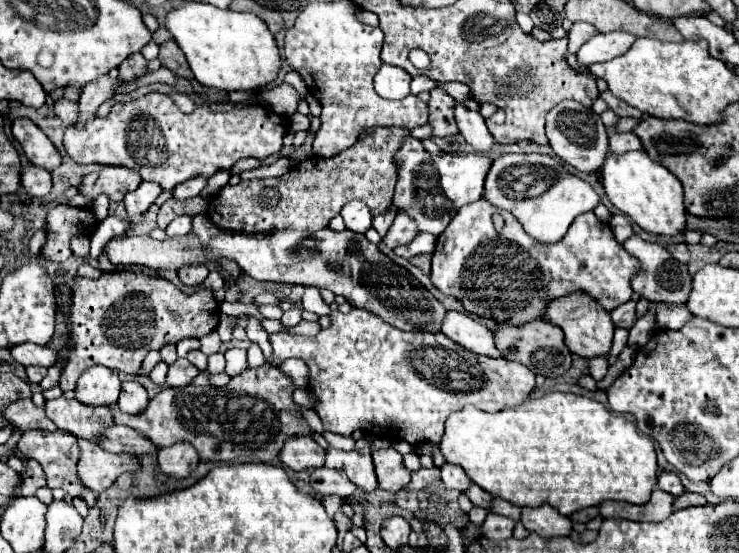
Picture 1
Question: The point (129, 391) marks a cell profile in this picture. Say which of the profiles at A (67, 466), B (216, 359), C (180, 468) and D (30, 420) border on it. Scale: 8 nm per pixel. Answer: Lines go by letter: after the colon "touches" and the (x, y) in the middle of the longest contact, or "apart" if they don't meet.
A: apart
B: apart
C: apart
D: apart

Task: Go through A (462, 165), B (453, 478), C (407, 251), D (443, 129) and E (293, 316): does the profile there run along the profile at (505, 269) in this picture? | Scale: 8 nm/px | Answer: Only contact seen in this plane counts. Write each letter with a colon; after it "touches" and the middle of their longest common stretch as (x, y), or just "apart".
A: touches (456, 213)
B: apart
C: touches (434, 245)
D: apart
E: apart

